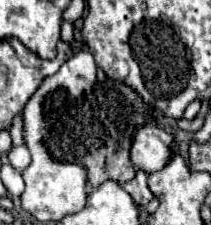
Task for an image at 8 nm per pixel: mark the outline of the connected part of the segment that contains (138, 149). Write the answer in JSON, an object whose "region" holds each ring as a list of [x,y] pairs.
{"region":[[[137,125],[131,141],[131,163],[145,173],[155,173],[163,169],[173,153],[173,133],[163,127]]]}

